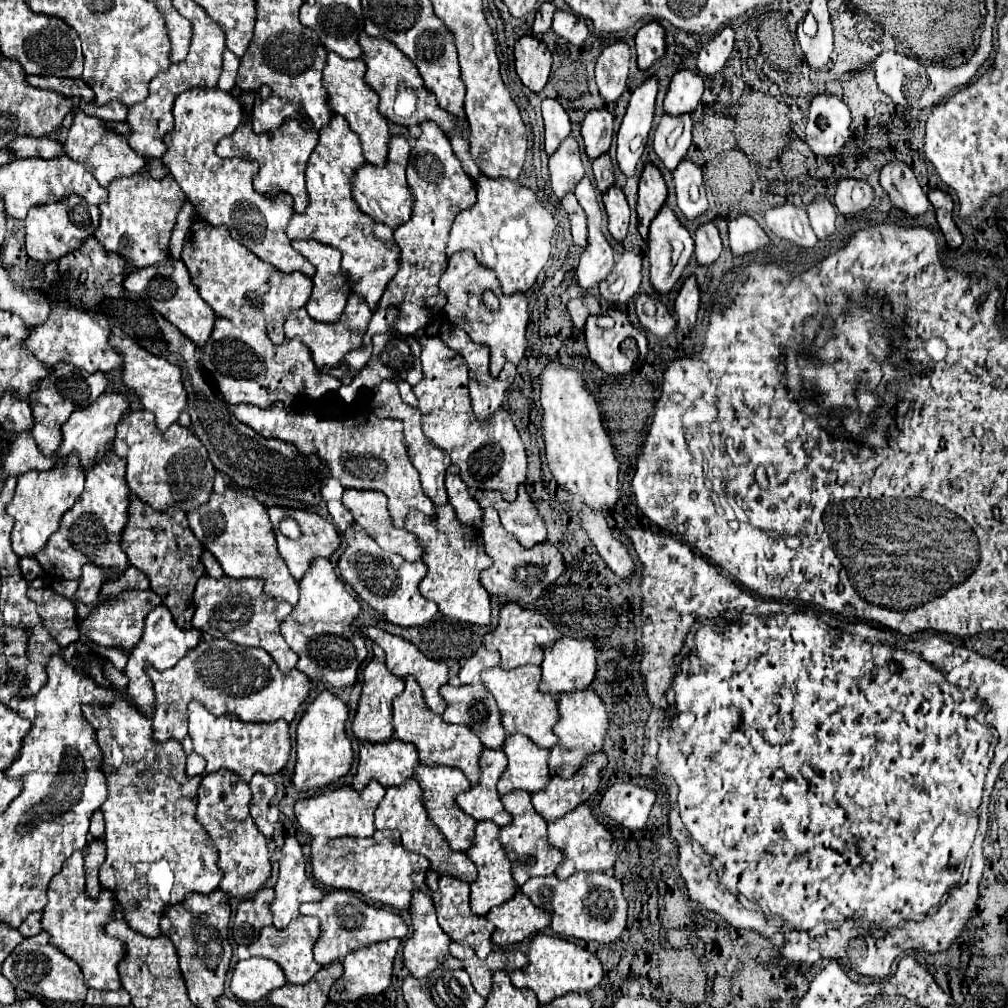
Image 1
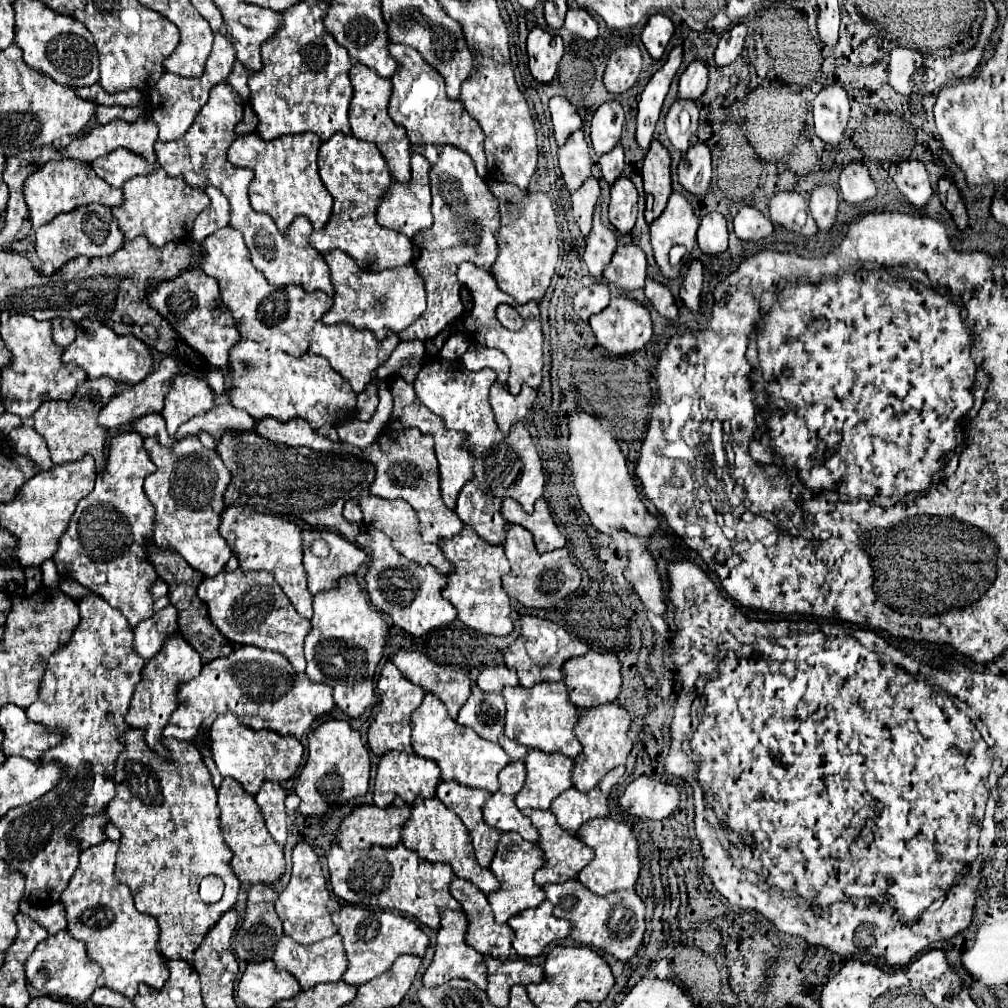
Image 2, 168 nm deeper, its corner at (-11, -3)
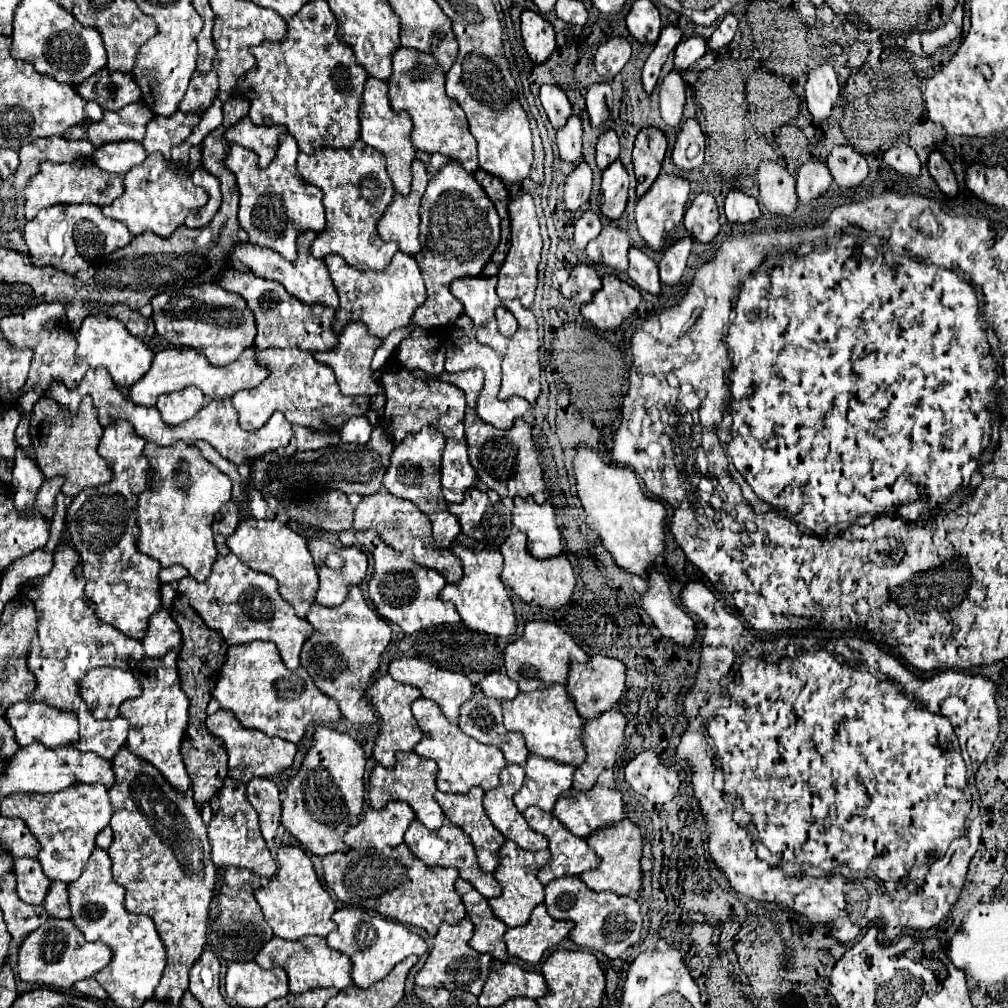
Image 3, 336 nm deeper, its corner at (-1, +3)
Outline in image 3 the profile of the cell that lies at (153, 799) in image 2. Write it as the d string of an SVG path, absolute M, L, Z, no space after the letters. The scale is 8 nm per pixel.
M128 749L114 757L112 769L116 775L114 787L108 789L110 803L116 809L110 821L114 843L108 849L112 875L126 889L126 911L152 917L164 941L168 965L154 991L154 999L180 1005L188 989L190 969L206 945L208 909L218 879L216 865L210 859L206 827L200 809L194 805L192 789L178 793L156 767L140 761Z

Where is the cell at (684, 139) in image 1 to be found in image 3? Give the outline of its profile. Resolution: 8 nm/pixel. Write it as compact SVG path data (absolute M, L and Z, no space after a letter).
M672 69L662 85L660 85L660 111L662 111L662 119L676 127L682 119L682 109L686 103L686 87L684 81L680 77L680 73L676 69Z

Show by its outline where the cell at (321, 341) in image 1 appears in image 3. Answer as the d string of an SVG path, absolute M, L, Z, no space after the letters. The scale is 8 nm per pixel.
M348 323L344 327L344 331L340 333L338 337L338 345L330 351L324 351L324 353L314 353L314 359L328 365L334 373L336 373L336 379L338 379L338 385L340 385L340 391L344 395L378 395L380 387L376 385L374 377L372 377L372 369L370 369L370 363L372 363L372 357L374 357L374 351L380 347L380 339L378 337L372 337L368 333L368 327L366 325L360 325L360 323Z

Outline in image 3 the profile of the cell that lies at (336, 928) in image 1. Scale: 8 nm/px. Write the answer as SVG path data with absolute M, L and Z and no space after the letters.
M344 907L344 909L338 909L332 919L338 925L338 929L326 937L326 943L332 949L350 957L350 961L354 965L352 979L360 989L368 989L372 983L382 981L388 975L388 971L392 971L394 965L400 963L402 959L406 959L408 955L422 957L428 949L424 939L420 935L412 933L406 925L402 925L394 919L382 917L382 915L370 915L364 909Z

